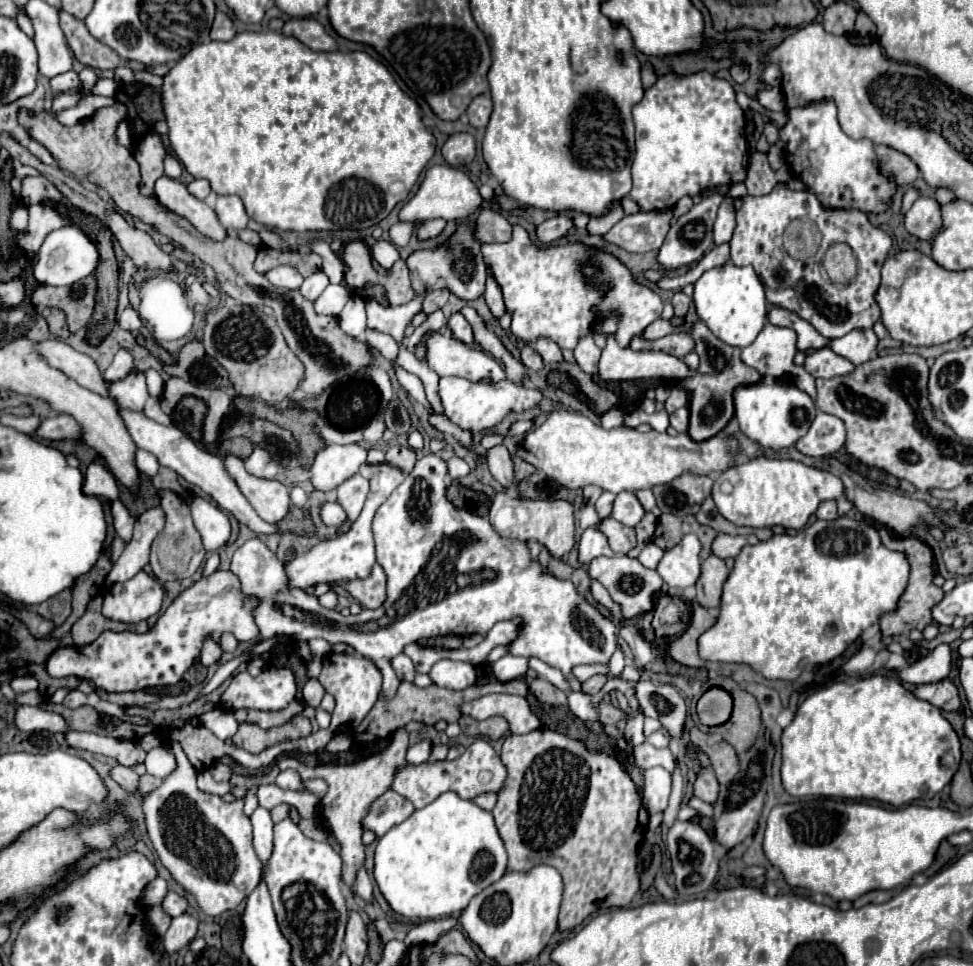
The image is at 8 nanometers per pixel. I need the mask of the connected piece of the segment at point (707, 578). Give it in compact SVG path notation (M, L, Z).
M710 555L708 559L704 559L702 573L696 581L696 601L702 607L718 607L726 577L728 577L728 567L720 557Z

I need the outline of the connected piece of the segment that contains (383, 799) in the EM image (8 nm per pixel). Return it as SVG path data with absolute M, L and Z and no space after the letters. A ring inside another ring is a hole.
M388 789L370 805L368 815L362 819L362 827L366 831L374 831L376 837L382 837L390 827L408 819L412 811L414 805L406 797Z

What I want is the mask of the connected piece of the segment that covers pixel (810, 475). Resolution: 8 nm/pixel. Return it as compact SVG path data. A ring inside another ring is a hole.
M756 457L726 469L712 485L712 499L718 511L728 521L746 527L782 525L786 529L802 529L820 503L838 501L840 497L844 497L844 483L836 475L792 459Z

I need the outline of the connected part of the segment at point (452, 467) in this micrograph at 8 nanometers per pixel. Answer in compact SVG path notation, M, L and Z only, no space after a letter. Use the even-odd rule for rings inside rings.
M452 457L446 463L448 463L448 473L450 473L452 479L458 479L458 477L464 477L464 475L470 473L468 463L464 459L460 459L460 457Z

